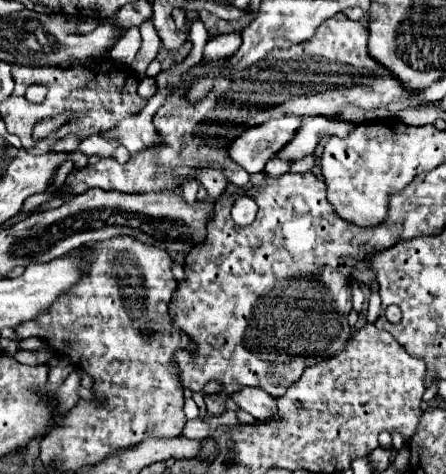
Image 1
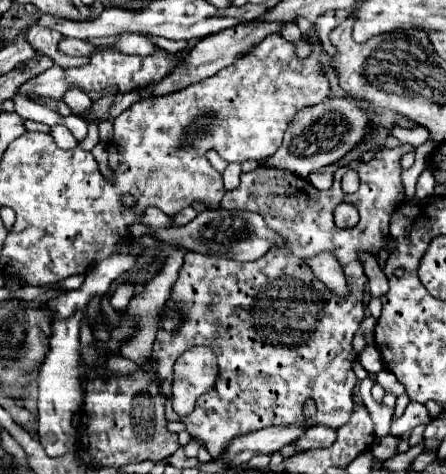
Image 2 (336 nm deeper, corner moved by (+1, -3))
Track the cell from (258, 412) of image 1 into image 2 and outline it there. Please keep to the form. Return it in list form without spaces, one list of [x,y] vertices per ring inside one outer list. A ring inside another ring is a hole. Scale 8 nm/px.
[[[313,426],[311,430],[305,432],[303,438],[295,442],[299,450],[311,450],[311,448],[329,448],[335,442],[337,434],[335,428],[331,426]]]

